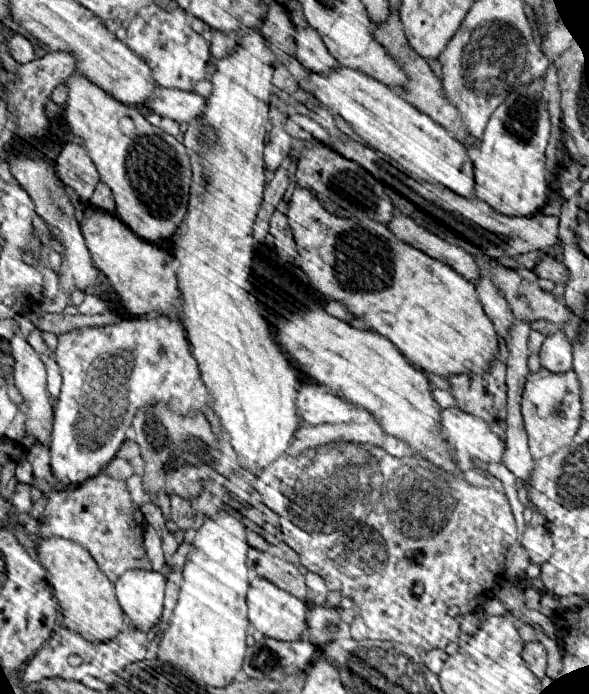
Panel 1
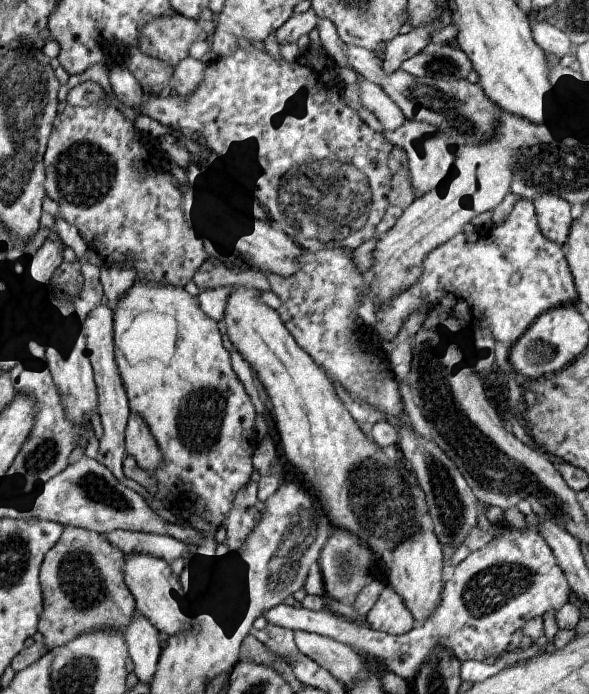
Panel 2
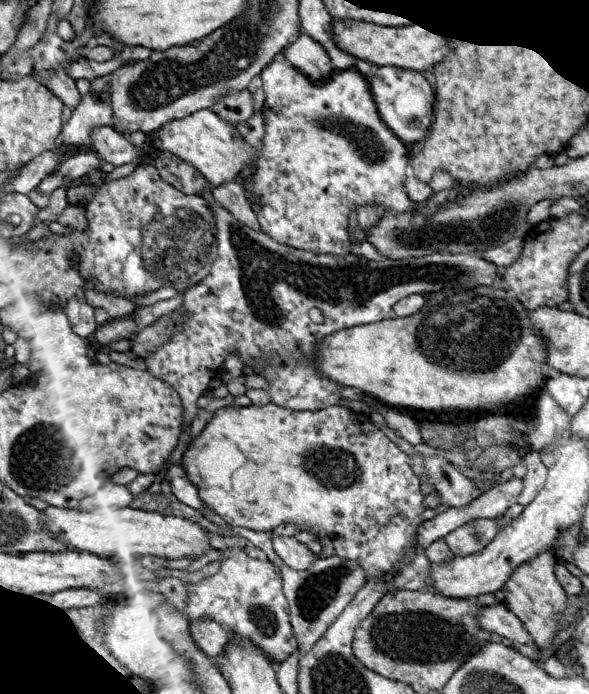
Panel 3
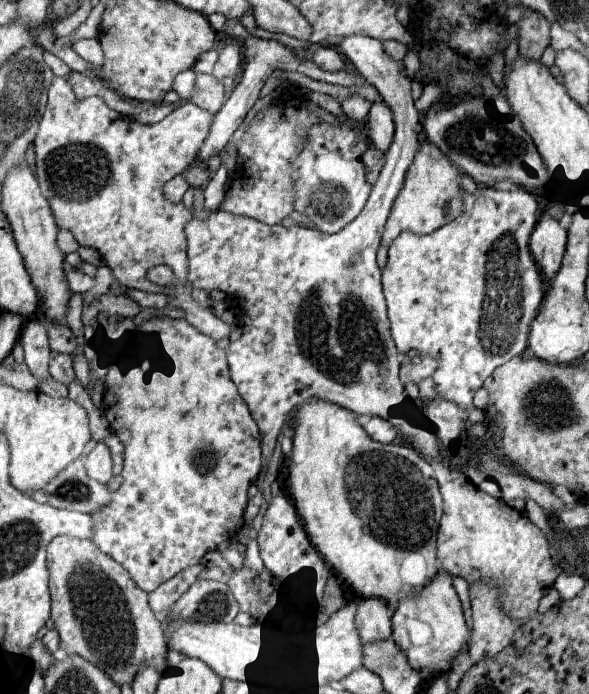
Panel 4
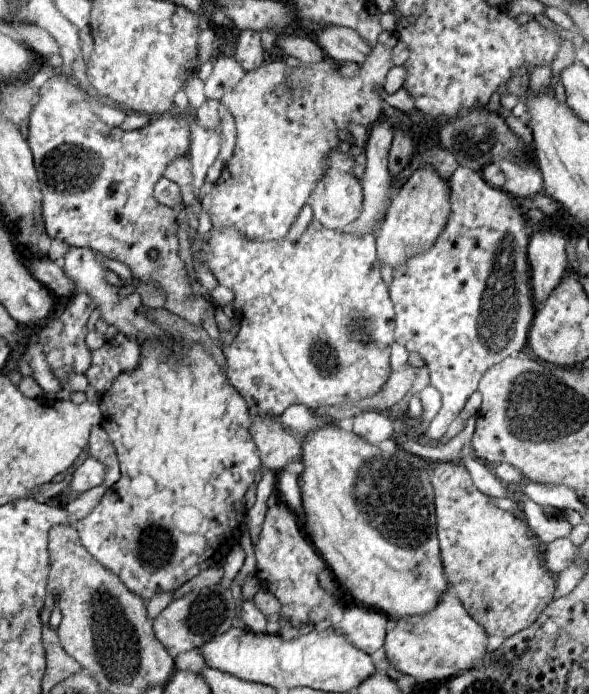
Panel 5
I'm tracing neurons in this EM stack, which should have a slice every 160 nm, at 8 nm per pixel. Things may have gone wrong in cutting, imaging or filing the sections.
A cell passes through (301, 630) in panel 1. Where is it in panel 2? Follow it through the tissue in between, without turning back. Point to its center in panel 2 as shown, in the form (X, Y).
(432, 155)

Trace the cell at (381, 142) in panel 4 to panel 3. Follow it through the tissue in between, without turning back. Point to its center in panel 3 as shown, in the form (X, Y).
(113, 146)

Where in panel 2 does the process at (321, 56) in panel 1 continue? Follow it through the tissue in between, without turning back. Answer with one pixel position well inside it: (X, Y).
(142, 637)

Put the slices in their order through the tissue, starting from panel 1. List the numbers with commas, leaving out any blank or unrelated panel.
1, 2, 3, 4, 5

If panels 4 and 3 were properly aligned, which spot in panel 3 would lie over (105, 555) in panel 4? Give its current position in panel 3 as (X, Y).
(387, 606)

